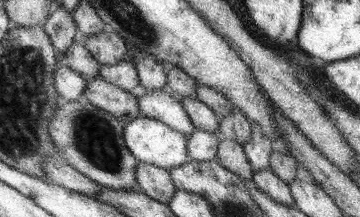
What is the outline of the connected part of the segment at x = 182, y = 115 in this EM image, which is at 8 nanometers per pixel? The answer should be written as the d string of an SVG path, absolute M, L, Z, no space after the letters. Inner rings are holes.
M166 88L147 89L147 94L135 97L142 117L157 120L175 129L185 136L187 141L189 136L195 132L196 128L183 109L180 100L175 99Z

